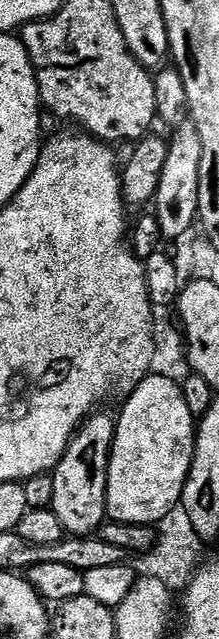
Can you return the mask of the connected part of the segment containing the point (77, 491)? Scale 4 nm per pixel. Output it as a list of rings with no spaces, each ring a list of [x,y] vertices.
[[[95,412],[78,428],[64,456],[52,471],[54,487],[50,506],[56,512],[63,531],[70,536],[94,536],[107,521],[106,489],[110,449],[114,443],[115,419]]]

